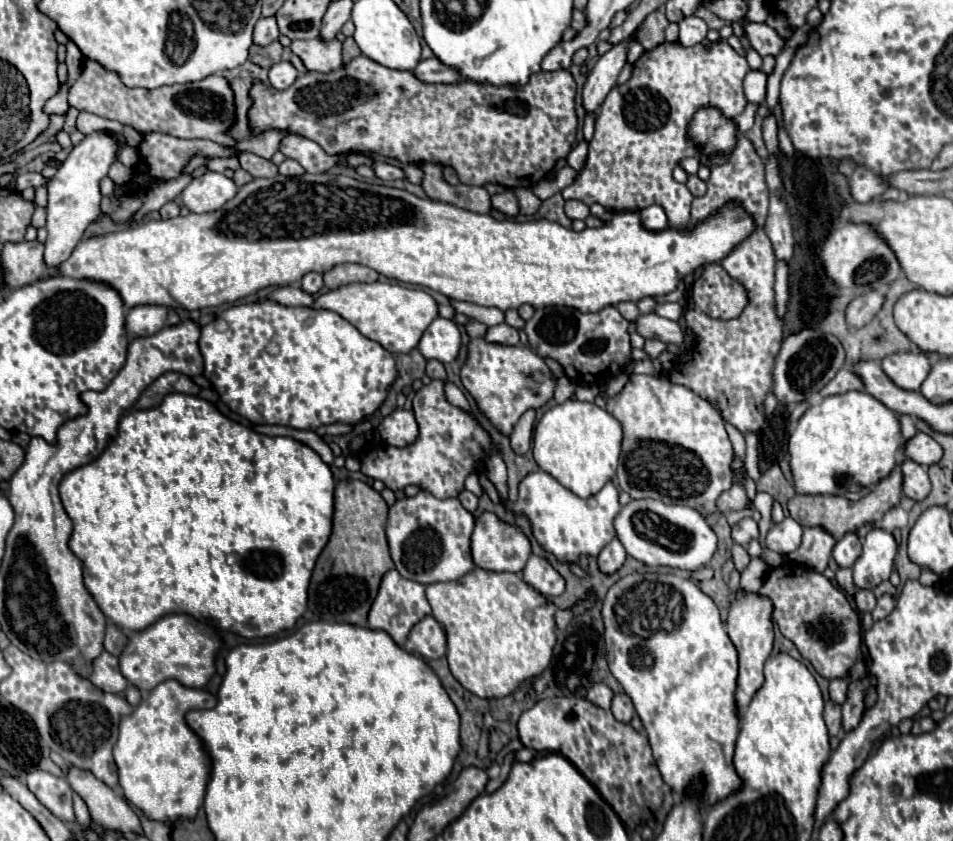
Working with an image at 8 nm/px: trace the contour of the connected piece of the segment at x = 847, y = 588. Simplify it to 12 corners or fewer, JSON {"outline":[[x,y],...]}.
{"outline":[[840,568],[836,582],[848,596],[856,594],[852,570]]}

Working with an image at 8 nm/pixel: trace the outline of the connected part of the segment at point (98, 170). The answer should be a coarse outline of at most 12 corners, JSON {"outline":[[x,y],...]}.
{"outline":[[88,134],[46,182],[16,176],[18,192],[48,186],[46,268],[70,258],[100,214],[100,180],[124,148]]}

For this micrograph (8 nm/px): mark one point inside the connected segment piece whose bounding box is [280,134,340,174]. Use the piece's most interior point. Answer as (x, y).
(313, 159)

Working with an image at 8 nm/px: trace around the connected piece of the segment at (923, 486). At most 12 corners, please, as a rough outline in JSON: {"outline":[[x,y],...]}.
{"outline":[[904,460],[902,494],[914,502],[930,494],[928,472]]}

